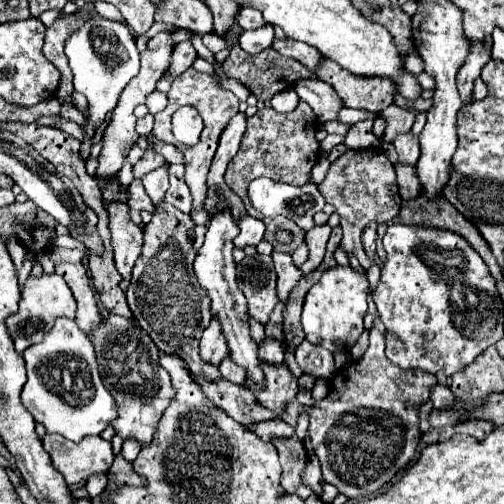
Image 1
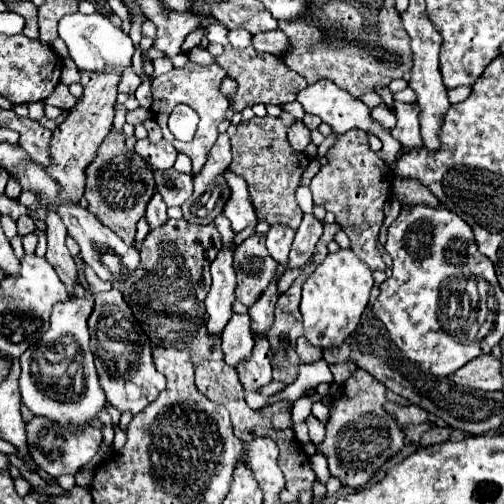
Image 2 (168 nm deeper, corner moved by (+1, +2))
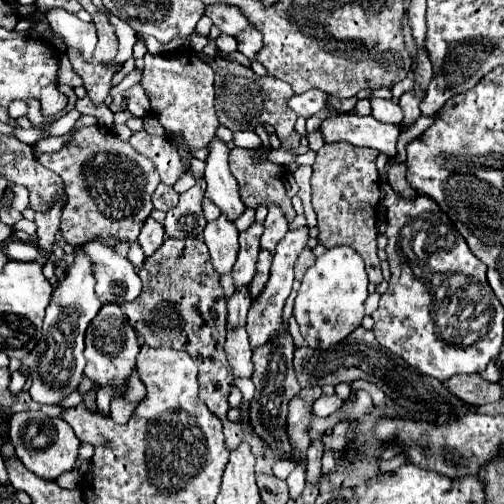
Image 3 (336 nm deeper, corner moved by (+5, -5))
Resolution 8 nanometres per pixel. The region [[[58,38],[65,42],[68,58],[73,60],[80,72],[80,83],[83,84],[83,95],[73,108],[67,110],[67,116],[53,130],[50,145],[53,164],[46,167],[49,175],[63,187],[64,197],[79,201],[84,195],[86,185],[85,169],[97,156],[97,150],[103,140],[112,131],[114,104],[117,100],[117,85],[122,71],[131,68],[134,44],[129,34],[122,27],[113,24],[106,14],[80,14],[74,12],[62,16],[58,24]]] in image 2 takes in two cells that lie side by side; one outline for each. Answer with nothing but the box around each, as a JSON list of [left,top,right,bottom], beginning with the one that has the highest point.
[[58,12,134,73],[46,70,122,201]]

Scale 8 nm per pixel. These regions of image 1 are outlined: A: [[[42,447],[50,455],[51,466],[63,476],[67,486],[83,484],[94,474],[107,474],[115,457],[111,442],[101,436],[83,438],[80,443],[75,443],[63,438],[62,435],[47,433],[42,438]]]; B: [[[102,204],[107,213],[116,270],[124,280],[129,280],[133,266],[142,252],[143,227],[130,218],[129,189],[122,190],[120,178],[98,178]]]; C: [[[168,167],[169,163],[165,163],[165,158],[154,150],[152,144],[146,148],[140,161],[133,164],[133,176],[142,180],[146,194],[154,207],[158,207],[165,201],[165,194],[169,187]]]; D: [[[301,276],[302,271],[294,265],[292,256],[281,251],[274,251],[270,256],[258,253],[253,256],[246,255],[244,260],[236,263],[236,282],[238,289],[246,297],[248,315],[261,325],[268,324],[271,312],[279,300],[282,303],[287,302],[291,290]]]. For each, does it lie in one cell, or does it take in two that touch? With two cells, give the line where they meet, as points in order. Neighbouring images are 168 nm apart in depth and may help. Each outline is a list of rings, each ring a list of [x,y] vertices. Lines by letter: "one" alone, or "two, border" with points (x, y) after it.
A: one
B: one
C: two, border (164, 163), (148, 171), (140, 178)
D: two, border (271, 255), (276, 275), (276, 295), (279, 299)

